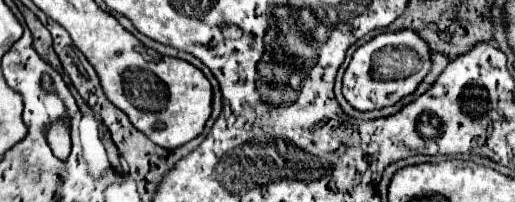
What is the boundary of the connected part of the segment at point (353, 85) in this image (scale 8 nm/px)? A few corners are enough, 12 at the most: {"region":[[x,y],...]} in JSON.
{"region":[[416,32],[378,34],[354,52],[342,94],[392,106],[428,74]]}

